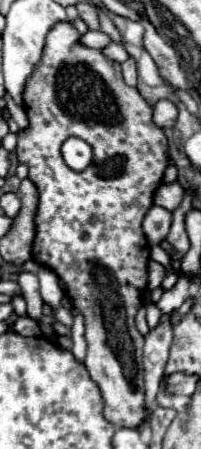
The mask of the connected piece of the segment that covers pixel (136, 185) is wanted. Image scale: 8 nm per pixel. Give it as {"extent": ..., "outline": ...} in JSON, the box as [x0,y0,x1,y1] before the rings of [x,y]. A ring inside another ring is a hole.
{"extent":[17,22,167,430],"outline":[[[57,22],[49,30],[43,58],[27,80],[23,106],[29,116],[29,128],[17,134],[17,156],[19,162],[29,166],[29,180],[39,190],[33,258],[65,282],[65,294],[85,318],[85,368],[103,394],[103,416],[117,428],[141,430],[143,418],[149,414],[143,402],[143,336],[135,326],[135,314],[147,290],[149,260],[149,242],[141,224],[167,168],[167,138],[151,120],[151,104],[137,88],[123,82],[121,62],[109,60],[101,50],[83,46],[81,34],[71,22]],[[69,136],[77,136],[93,148],[89,176],[73,172],[65,164],[61,146]]]}

